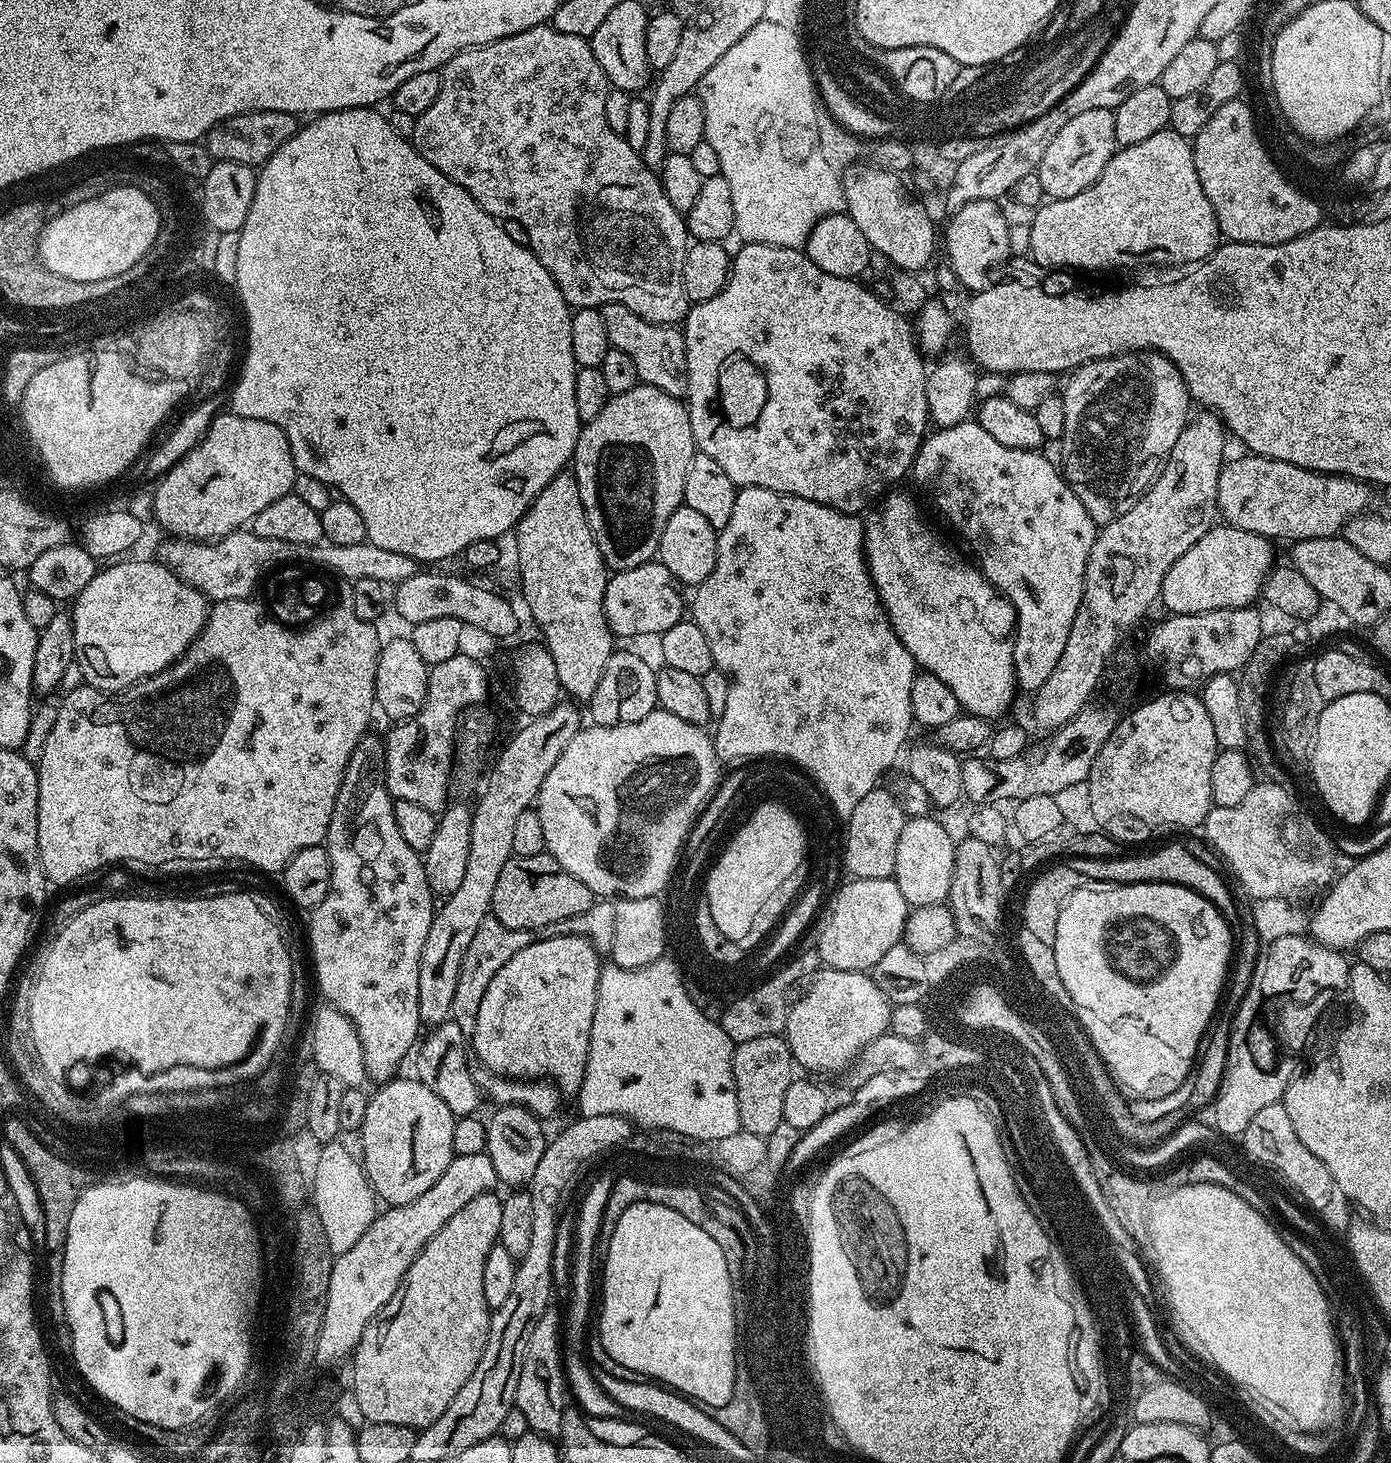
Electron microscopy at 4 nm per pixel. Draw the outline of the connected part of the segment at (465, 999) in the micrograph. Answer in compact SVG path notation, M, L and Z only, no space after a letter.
M488 915L478 926L478 934L470 941L470 946L466 946L466 958L462 958L462 970L458 974L458 986L454 990L454 1002L452 1003L451 1019L458 1022L458 1026L465 1034L470 1034L474 1030L474 1022L478 1018L478 1006L482 1002L482 994L486 994L486 986L490 986L490 978L510 962L518 950L522 950L534 939L532 932L523 932L502 926L498 918Z

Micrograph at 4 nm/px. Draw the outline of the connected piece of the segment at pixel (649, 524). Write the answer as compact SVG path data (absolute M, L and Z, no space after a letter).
M636 384L634 390L609 398L602 414L581 427L570 471L578 482L586 522L609 569L630 570L649 563L659 553L662 530L666 530L670 514L684 503L686 466L697 451L685 401L649 384Z

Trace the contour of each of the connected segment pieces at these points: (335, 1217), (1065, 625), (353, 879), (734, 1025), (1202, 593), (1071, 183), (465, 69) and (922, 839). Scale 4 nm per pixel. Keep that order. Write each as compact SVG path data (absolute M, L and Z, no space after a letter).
M328 1142L323 1147L320 1172L316 1172L314 1202L318 1218L322 1218L322 1226L326 1230L326 1242L330 1242L333 1254L339 1254L350 1250L350 1246L354 1246L354 1242L358 1242L358 1238L362 1238L362 1234L366 1234L366 1230L375 1222L378 1197L368 1183L363 1163L355 1155L352 1157L340 1142Z
M969 418L962 423L949 428L939 428L929 431L924 441L920 443L918 454L912 463L911 479L916 479L916 484L922 491L928 492L930 499L936 503L936 508L968 539L970 547L976 551L975 559L978 567L992 585L998 589L1007 600L1012 603L1016 611L1016 649L1014 650L1014 666L1016 667L1016 686L1021 693L1035 694L1050 678L1054 666L1058 666L1058 658L1062 658L1062 650L1066 647L1066 637L1070 634L1070 626L1074 626L1074 614L1078 614L1078 606L1084 597L1084 575L1086 574L1086 562L1090 558L1090 546L1094 546L1098 526L1086 514L1086 506L1078 502L1078 494L1070 490L1070 486L1064 481L1064 473L1055 463L1052 464L1043 456L1043 451L1030 448L1011 448L1002 446L1002 442L996 441L975 419Z
M366 734L358 742L358 746L354 746L354 754L350 754L350 762L346 766L346 774L342 778L342 786L338 790L338 798L336 799L336 805L334 806L334 814L330 818L330 826L328 827L328 838L326 841L326 847L328 849L328 857L330 858L330 891L326 894L326 898L322 898L322 902L318 907L311 909L310 915L312 916L308 920L308 948L312 951L312 966L310 962L310 968L313 972L316 971L316 984L320 987L320 992L325 996L327 1003L331 1007L338 1009L346 1019L351 1022L356 1028L358 1034L358 1042L362 1046L362 1054L364 1055L364 1075L369 1081L373 1080L373 1085L379 1086L381 1084L387 1084L388 1081L397 1079L398 1073L396 1072L400 1068L400 1063L409 1056L410 1053L417 1047L418 1037L422 1032L422 1025L420 1023L420 1015L418 1014L418 962L422 958L422 946L426 946L426 934L430 934L430 922L434 915L434 894L430 890L430 886L426 882L426 870L424 869L424 862L421 853L410 850L410 845L402 839L402 834L398 834L398 824L394 822L394 801L392 795L388 792L386 786L386 754L384 753L384 740L381 737L372 736L373 734Z
M808 950L801 956L794 957L785 968L778 969L769 980L764 980L760 985L757 986L756 984L748 988L745 993L745 1000L727 1005L718 1022L726 1030L726 1034L731 1038L733 1045L751 1042L753 1038L781 1035L788 1021L790 997L793 995L792 987L800 983L803 985L805 981L815 976L821 967L820 956L817 952Z
M1214 526L1166 574L1162 582L1159 603L1165 604L1173 616L1202 614L1210 610L1247 608L1261 599L1264 581L1274 567L1273 541L1241 528Z
M1113 109L1086 110L1070 118L1070 122L1066 122L1066 126L1058 130L1054 142L1046 146L1046 154L1042 154L1042 162L1038 171L1042 178L1042 190L1045 197L1061 200L1062 198L1074 198L1074 194L1082 194L1082 190L1095 184L1106 162L1110 162L1110 158L1117 151Z
M551 26L522 30L489 44L480 44L477 48L466 48L444 65L440 72L438 98L434 98L434 106L430 106L426 114L416 117L410 143L419 156L434 166L434 170L446 174L446 178L462 186L462 190L466 190L466 194L470 194L470 198L482 206L482 210L501 222L513 220L523 226L528 235L528 247L538 262L550 270L550 278L554 278L565 302L573 309L600 309L603 304L621 304L630 306L634 314L650 322L676 326L688 315L690 307L688 295L682 286L682 262L690 243L688 226L682 213L670 206L670 198L666 198L666 190L662 190L659 175L648 169L639 151L632 148L621 133L610 130L610 122L606 122L606 94L609 90L606 74L602 66L598 66L598 58L594 58L594 50L585 37L562 34Z
M935 815L914 816L905 819L902 834L898 834L898 854L894 854L895 879L902 898L912 908L925 908L931 904L944 904L951 888L955 868L957 841L935 820Z

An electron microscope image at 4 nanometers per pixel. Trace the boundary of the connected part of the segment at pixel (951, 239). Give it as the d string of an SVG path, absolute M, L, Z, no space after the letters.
M994 200L966 202L950 217L942 230L942 248L948 251L946 264L952 268L957 285L962 289L979 290L989 283L992 268L1010 256L1010 220L1004 217L1001 205Z

